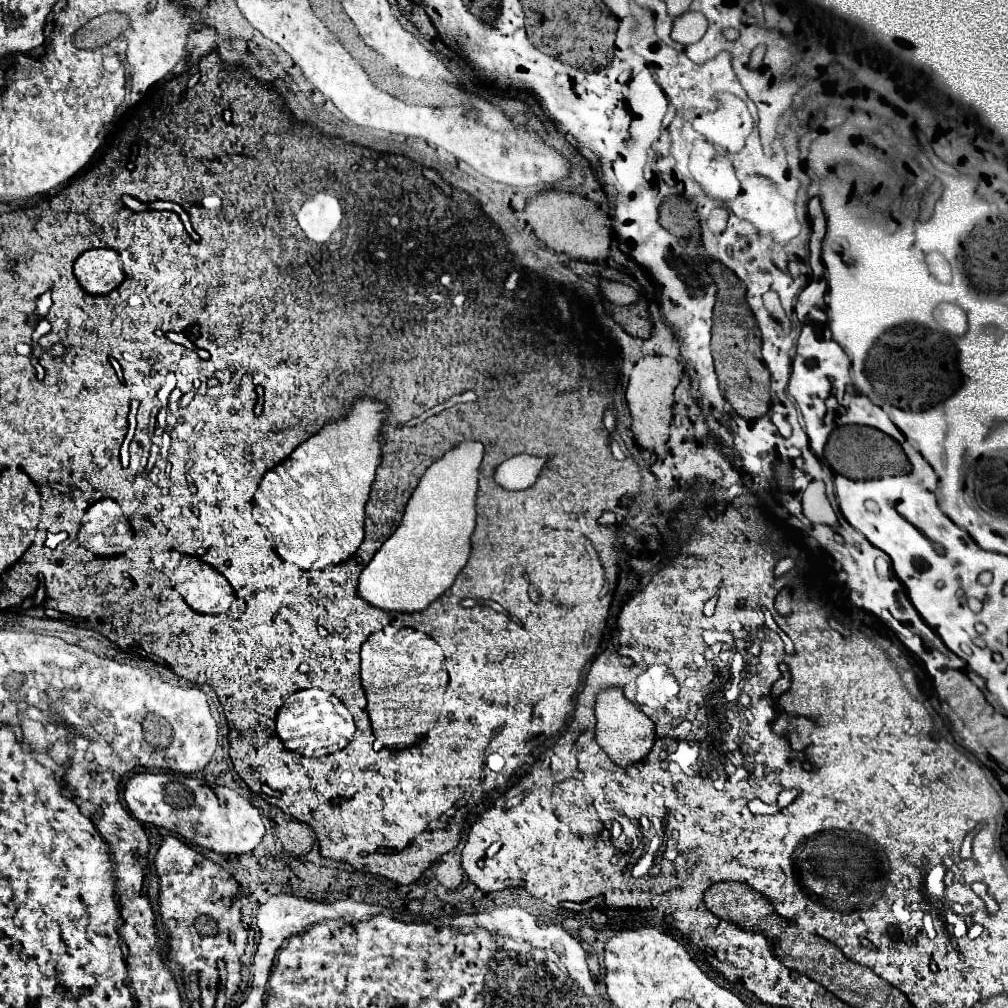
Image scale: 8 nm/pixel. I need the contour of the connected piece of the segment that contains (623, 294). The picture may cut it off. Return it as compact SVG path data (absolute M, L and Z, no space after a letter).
M602 281L602 291L614 305L634 305L640 299L640 293L624 283L610 283Z

